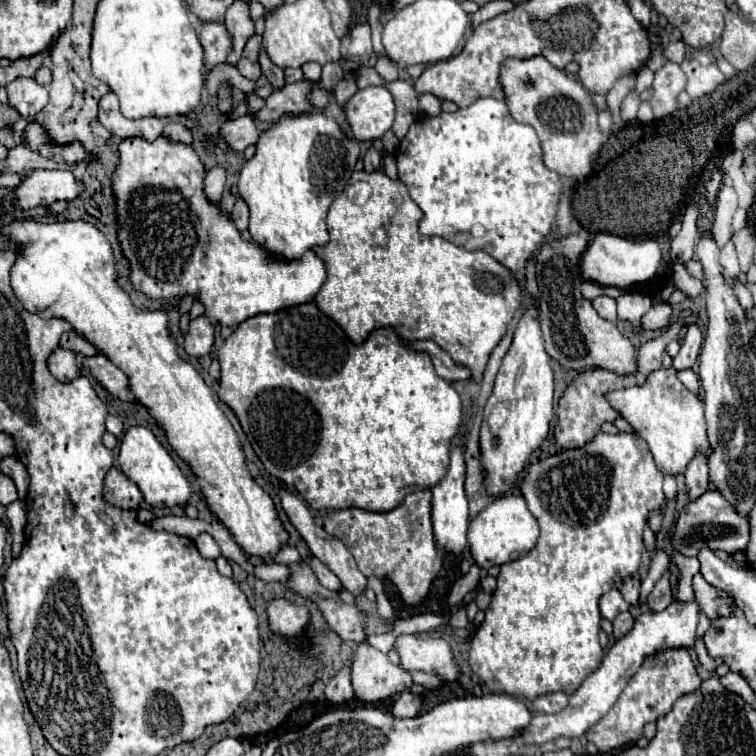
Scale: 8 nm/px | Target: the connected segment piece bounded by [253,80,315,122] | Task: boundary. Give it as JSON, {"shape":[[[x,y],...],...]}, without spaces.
{"shape":[[[303,80],[303,82],[295,82],[295,84],[287,84],[281,90],[275,90],[263,104],[263,108],[259,112],[253,114],[253,118],[257,122],[277,122],[281,114],[291,112],[291,114],[301,114],[311,110],[309,100],[305,98],[307,90],[311,90],[315,82]]]}

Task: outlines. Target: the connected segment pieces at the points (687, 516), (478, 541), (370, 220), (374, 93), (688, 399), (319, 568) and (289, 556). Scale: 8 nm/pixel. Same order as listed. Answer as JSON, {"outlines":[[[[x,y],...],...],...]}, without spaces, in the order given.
{"outlines":[[[[713,490],[703,494],[703,498],[697,498],[695,502],[687,502],[673,526],[671,542],[673,550],[683,556],[697,556],[703,548],[725,550],[727,554],[733,554],[737,550],[745,550],[749,542],[749,520],[737,514],[735,508],[719,492]]],[[[499,496],[487,504],[475,518],[469,520],[467,540],[471,546],[471,556],[481,568],[491,568],[495,564],[505,564],[527,554],[539,538],[539,524],[527,510],[523,496]]],[[[353,172],[345,190],[329,208],[329,244],[315,250],[327,268],[327,280],[315,296],[315,304],[323,314],[333,318],[355,344],[361,344],[371,330],[383,326],[399,330],[407,342],[431,338],[455,362],[467,366],[473,372],[471,378],[481,384],[489,354],[503,338],[507,324],[519,308],[519,284],[515,276],[487,252],[471,252],[439,236],[419,234],[417,222],[421,216],[421,208],[411,200],[403,182],[391,180],[383,172]]],[[[369,86],[347,102],[345,114],[357,140],[377,140],[395,122],[395,100],[387,88]]],[[[673,366],[651,372],[641,386],[609,392],[607,402],[631,424],[631,428],[649,444],[649,448],[653,448],[653,458],[663,474],[675,476],[685,472],[685,466],[697,452],[709,456],[711,450],[705,432],[707,426],[703,418],[703,402],[677,380]]],[[[311,558],[311,566],[313,566],[319,582],[321,582],[327,590],[335,590],[335,592],[341,592],[341,590],[343,590],[343,584],[339,582],[339,578],[337,578],[325,564],[321,564],[317,558]]],[[[287,546],[280,550],[276,557],[274,558],[274,561],[279,564],[291,564],[295,562],[300,562],[302,560],[300,554],[296,550],[295,547]]]]}

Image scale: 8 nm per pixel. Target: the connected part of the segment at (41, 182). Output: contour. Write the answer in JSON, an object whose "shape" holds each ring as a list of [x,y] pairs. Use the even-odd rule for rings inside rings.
{"shape":[[[33,170],[23,178],[15,188],[15,210],[29,210],[37,206],[47,206],[55,200],[73,200],[79,194],[81,186],[77,184],[71,172],[63,170]]]}

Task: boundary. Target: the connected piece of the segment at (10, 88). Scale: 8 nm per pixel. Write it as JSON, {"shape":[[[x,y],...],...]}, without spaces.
{"shape":[[[15,78],[7,86],[9,106],[21,116],[35,116],[47,104],[47,90],[35,82],[35,78]]]}

